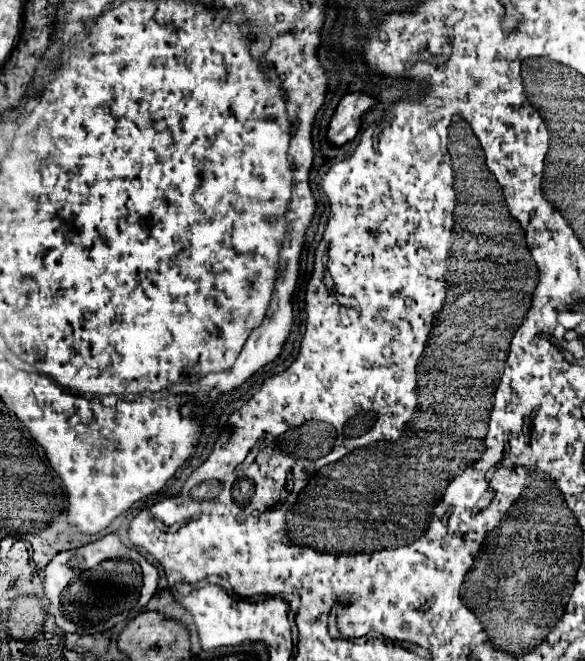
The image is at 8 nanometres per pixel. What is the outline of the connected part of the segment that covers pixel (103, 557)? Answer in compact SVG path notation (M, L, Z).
M114 533L80 549L58 553L46 565L44 577L48 613L64 633L78 635L104 633L120 621L134 619L152 599L156 587L156 567L136 549L124 547Z

